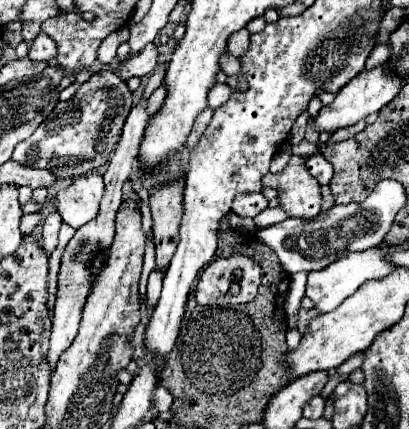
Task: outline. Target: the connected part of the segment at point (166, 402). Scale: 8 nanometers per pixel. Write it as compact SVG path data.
M160 384L160 386L156 388L156 392L154 392L154 408L156 408L158 412L166 412L166 410L170 408L170 404L172 404L172 394Z

